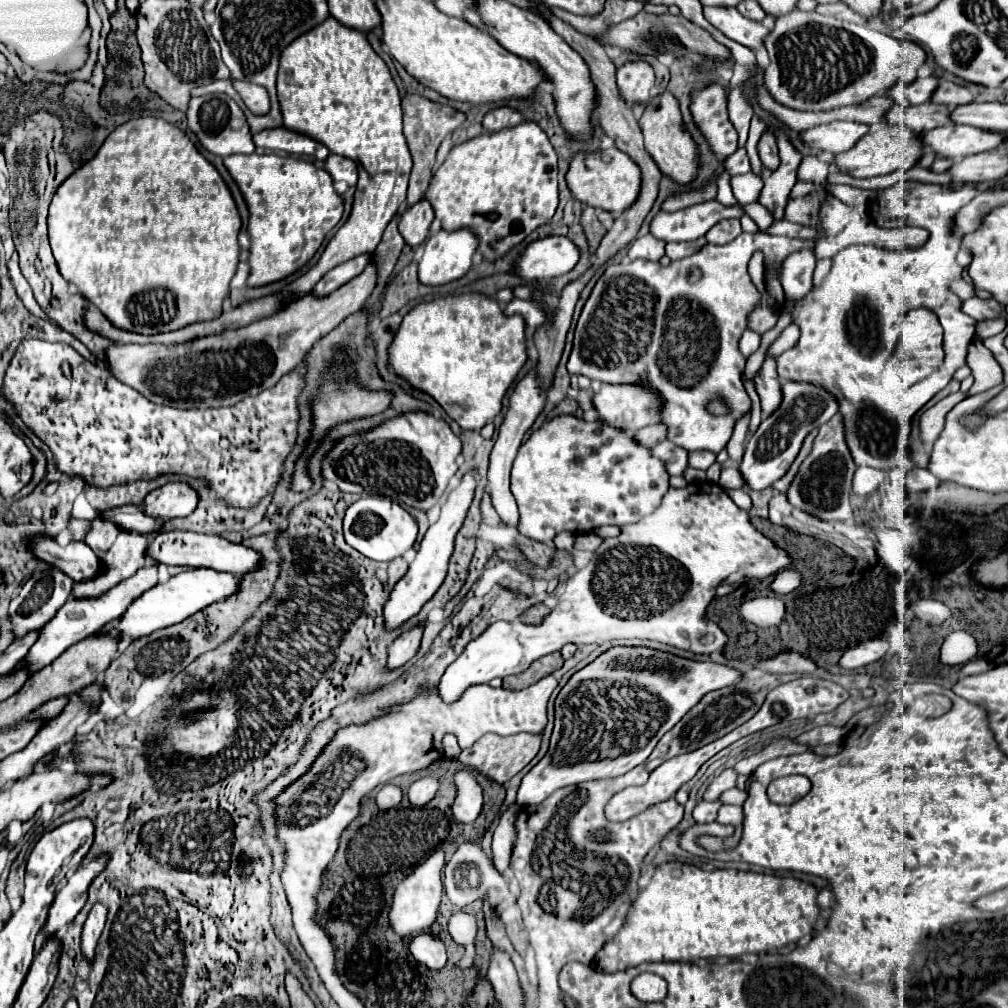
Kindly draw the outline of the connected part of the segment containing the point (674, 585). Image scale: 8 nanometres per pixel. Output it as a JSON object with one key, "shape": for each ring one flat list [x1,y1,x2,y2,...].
{"shape":[[691,482,685,488,671,488,653,514,637,524,623,526,619,536,605,538,605,542,595,550,593,560,567,580,565,590,557,598,557,606,539,624,523,624,519,620,495,622,479,638,471,640,465,652,441,676,439,696,445,702,457,700,467,686,519,674,541,656,557,652,565,644,581,646,611,640,655,640,693,654,723,652,727,634,705,616,709,602,715,596,715,588,723,582,743,584,751,578,765,578,777,574,789,564,791,558,787,552,759,534,751,526,749,514,737,508,723,488,709,482]]}

